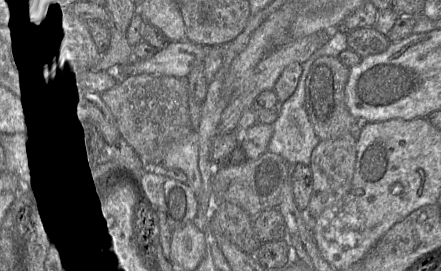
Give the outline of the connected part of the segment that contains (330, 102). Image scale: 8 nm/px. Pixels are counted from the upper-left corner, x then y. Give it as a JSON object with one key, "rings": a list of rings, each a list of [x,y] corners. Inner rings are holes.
{"rings":[[[318,55],[310,66],[305,82],[305,110],[315,135],[320,140],[308,165],[313,189],[305,213],[314,222],[326,210],[339,205],[351,190],[357,157],[357,139],[363,121],[354,117],[345,103],[349,69],[338,57]]]}

